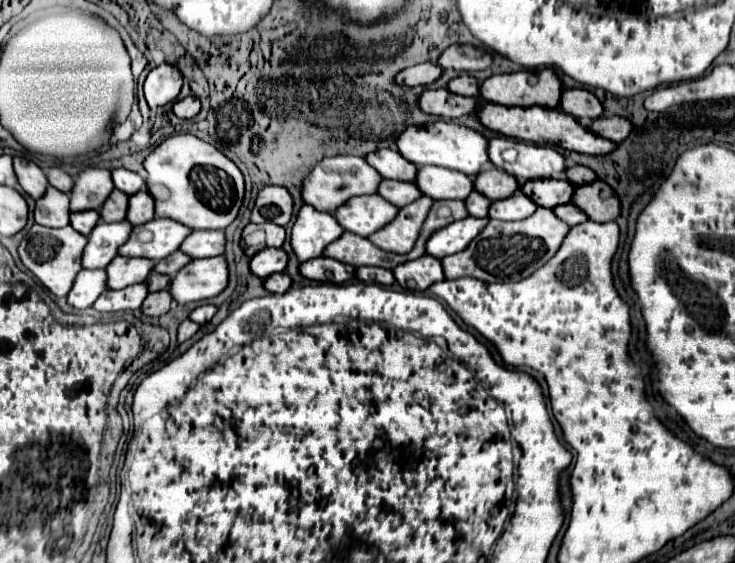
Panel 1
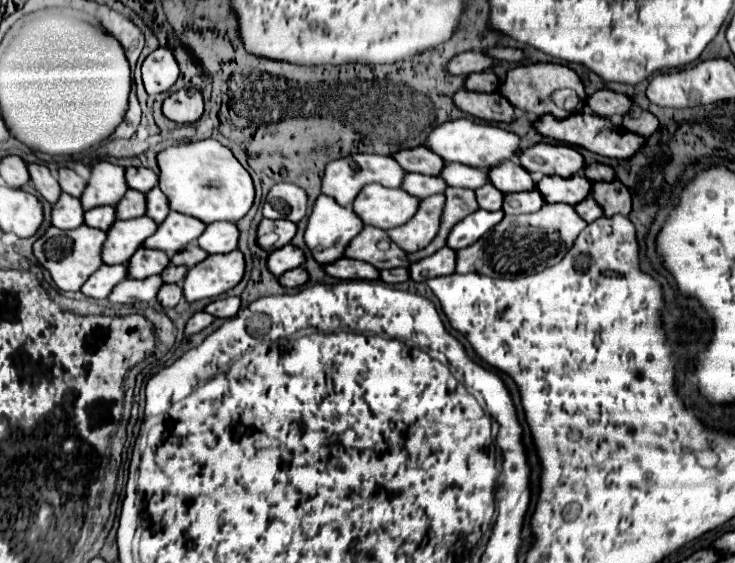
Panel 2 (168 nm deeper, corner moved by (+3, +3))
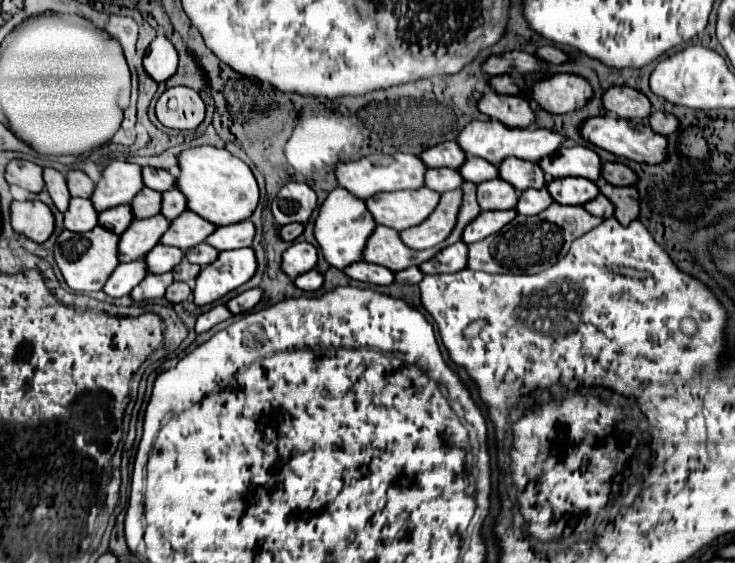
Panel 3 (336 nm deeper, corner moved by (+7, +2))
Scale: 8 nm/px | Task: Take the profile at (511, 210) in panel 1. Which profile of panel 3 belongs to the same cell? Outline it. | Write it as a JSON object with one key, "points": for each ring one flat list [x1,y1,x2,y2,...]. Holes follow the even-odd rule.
{"points":[[526,189,518,195,518,203,514,209,518,215,536,215,544,211,550,203,552,199,548,197,546,189]]}

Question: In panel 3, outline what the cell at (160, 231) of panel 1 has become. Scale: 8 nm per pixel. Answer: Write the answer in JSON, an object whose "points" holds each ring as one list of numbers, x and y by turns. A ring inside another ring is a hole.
{"points":[[184,211,176,219,170,221,170,227,160,237,160,243,180,247,184,251,184,249,190,249,190,247,202,243,214,229,216,229,216,225,212,225,210,221,200,219,200,215,196,215,192,211]]}

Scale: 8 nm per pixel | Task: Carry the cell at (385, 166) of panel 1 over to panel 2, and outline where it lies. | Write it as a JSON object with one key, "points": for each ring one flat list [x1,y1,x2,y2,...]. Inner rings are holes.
{"points":[[418,146,414,150,400,150,394,154,394,158,408,172,420,172,420,174,430,174,430,176,440,174,440,168,444,168,444,164,446,164,428,146]]}

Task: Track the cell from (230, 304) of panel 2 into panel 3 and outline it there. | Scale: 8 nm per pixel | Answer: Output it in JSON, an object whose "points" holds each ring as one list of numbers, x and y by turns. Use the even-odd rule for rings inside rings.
{"points":[[248,289,248,291,232,297,232,299,226,303,226,307,228,307,228,311,230,311,232,315,242,315,242,313,250,311,250,309,260,301,260,297,262,297,262,291,260,291,260,289]]}

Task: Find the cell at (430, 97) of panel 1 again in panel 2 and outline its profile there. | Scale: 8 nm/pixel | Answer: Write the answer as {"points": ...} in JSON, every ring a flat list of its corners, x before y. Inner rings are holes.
{"points":[[460,90,454,96,454,102,464,112,486,122,512,122,516,118,514,106,500,92,484,94,484,92]]}

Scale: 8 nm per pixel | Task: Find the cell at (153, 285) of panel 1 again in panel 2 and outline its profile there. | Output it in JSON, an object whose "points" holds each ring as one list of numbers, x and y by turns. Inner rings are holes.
{"points":[[170,264,170,266,162,272,162,278,164,278,164,282,176,282,176,284,180,284,180,282,184,280,186,272,188,272,186,266,174,266,174,264]]}

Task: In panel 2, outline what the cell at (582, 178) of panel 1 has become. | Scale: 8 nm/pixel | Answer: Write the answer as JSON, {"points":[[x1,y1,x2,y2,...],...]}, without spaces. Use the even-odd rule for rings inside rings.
{"points":[[590,164,586,166,586,178,592,182,612,182,616,178,616,172,608,164]]}

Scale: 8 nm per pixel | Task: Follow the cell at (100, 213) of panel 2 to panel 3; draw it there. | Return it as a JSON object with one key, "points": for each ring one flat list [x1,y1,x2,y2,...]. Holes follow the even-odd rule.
{"points":[[118,205,118,207,112,207,112,209,98,213,98,223,118,235,132,223,132,219,134,217,132,217,130,205]]}

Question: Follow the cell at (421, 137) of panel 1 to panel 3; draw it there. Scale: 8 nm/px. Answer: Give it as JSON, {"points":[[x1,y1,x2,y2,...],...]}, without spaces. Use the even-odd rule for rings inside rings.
{"points":[[472,121,468,123,456,137,456,143,460,145,460,149,466,155,476,155,476,157,484,157,488,163,492,165,500,165,502,159,506,157,518,157,524,161,540,161,540,157,552,155,562,143,564,137,560,137,558,133,552,133,548,129,510,129,504,127,500,121]]}

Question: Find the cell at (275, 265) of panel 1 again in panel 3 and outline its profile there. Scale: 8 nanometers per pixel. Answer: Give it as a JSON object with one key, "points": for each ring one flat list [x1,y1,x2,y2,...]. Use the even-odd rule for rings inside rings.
{"points":[[294,243,290,245,284,253,282,253,282,271,294,279,300,273,310,271,318,261,318,253,316,247,310,243]]}

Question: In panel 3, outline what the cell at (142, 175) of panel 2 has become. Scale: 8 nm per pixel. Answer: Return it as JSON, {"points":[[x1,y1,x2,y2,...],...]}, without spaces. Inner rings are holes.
{"points":[[142,167,142,183,144,183,144,187,150,187,154,191,164,191,164,189,174,187,174,177,164,169]]}

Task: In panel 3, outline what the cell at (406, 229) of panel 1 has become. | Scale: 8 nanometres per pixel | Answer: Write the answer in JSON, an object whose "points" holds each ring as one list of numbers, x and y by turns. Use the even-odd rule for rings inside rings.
{"points":[[460,189,448,191,440,195,440,201,430,217,426,217,420,225,408,227,400,231,400,239,410,249,428,249,438,245,448,237,452,225,456,223,456,209,460,205]]}

